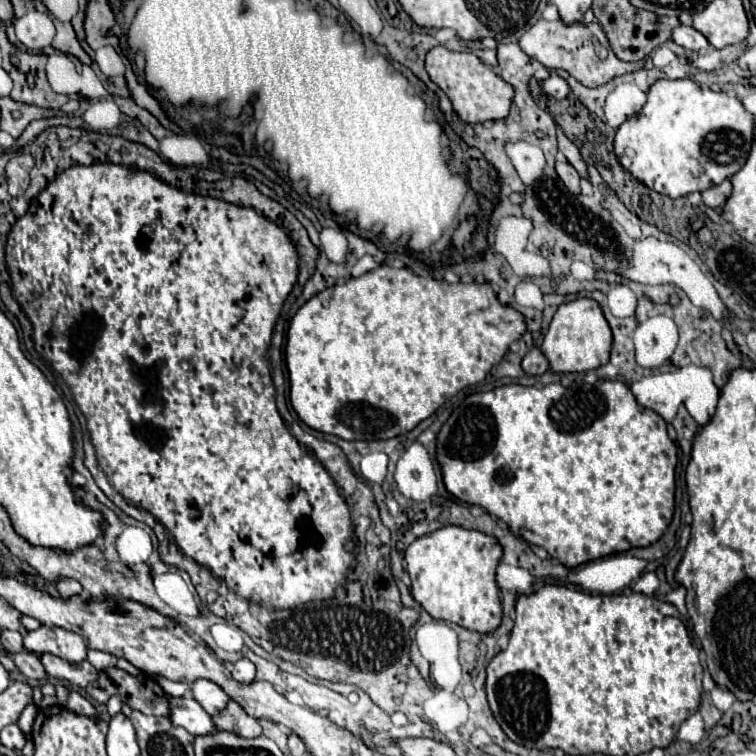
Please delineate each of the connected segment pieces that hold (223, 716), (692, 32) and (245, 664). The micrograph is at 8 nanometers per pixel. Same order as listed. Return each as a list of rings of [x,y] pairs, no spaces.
[[[230,701],[228,707],[220,715],[214,717],[214,721],[220,729],[236,733],[240,737],[258,737],[258,735],[262,735],[260,723],[254,717],[246,715],[244,709],[234,701]]]
[[[676,25],[676,29],[672,29],[672,41],[690,51],[700,51],[700,49],[710,47],[706,37],[690,25]]]
[[[240,659],[240,661],[236,661],[236,663],[230,665],[230,673],[232,673],[232,677],[234,677],[236,681],[248,685],[248,683],[254,681],[256,669],[254,669],[252,661],[248,661],[248,659]]]

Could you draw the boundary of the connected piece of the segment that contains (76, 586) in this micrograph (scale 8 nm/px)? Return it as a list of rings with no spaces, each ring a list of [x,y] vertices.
[[[60,577],[58,581],[56,581],[56,587],[58,587],[58,591],[60,591],[60,595],[66,599],[66,597],[70,597],[70,595],[76,595],[76,593],[82,593],[82,585],[76,581],[76,579],[64,579],[64,577]]]

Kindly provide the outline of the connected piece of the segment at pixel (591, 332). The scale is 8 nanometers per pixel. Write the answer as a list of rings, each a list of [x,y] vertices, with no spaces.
[[[584,297],[558,307],[542,343],[542,353],[548,357],[550,369],[556,373],[590,371],[602,367],[610,359],[610,349],[612,349],[610,325],[602,315],[600,305],[594,299]]]

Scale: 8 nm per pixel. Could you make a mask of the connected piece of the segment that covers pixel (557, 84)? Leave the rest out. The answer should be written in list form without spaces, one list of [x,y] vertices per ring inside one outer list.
[[[556,73],[550,75],[542,85],[544,85],[544,91],[546,91],[550,97],[554,97],[554,99],[564,99],[564,97],[568,97],[568,93],[570,93],[568,83],[566,83],[562,77],[558,77]]]

